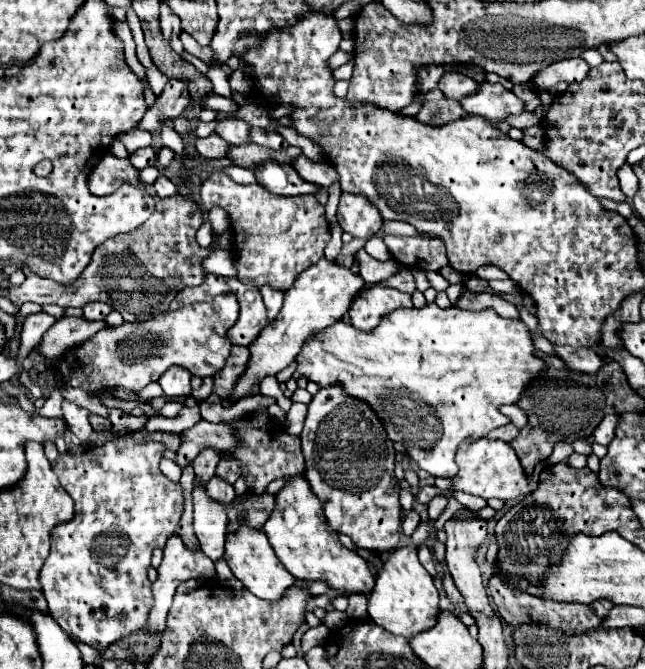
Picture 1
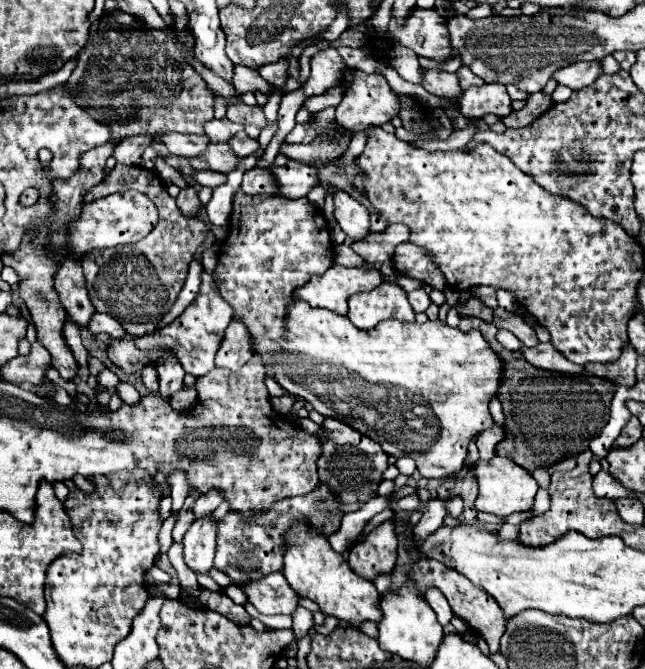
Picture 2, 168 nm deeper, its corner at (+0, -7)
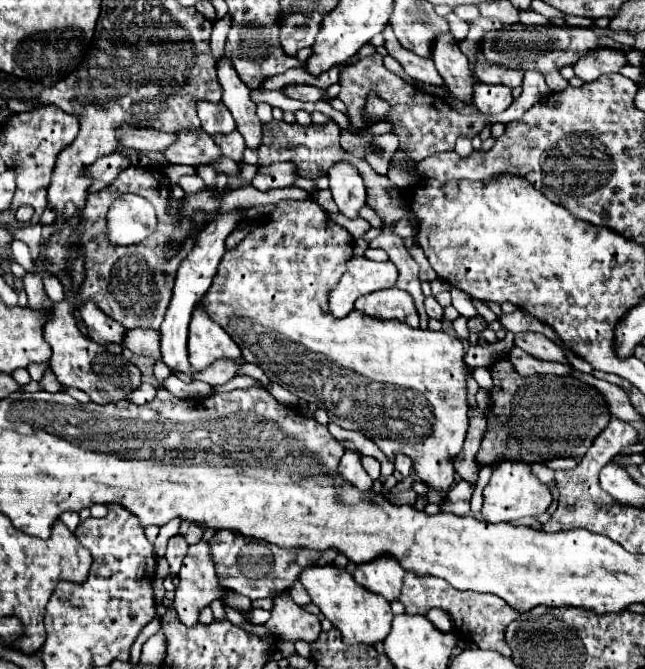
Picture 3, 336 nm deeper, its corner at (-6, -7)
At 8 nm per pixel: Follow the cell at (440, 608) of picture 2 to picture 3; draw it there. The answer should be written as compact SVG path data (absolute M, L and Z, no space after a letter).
M434 608L434 610L428 612L428 618L430 618L430 622L432 622L432 626L436 630L440 630L440 632L452 632L452 620L450 620L448 612L444 612L440 608Z

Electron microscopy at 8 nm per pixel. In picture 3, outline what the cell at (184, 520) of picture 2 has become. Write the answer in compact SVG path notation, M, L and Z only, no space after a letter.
M180 534L174 536L174 538L168 542L168 548L166 548L164 558L168 560L170 572L172 572L174 576L178 574L178 570L180 570L180 566L182 566L182 560L184 560L186 552L188 552L188 544L184 542L184 538L182 538Z

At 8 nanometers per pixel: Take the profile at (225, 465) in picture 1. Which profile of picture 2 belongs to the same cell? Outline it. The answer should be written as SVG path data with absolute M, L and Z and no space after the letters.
M212 490L212 492L208 492L208 494L202 494L202 496L194 502L194 514L196 514L196 518L210 516L222 502L224 502L224 496L222 496L218 490Z

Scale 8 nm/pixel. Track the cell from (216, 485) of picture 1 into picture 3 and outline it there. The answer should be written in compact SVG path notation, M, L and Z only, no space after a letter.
M198 542L188 548L180 570L180 584L174 592L172 608L178 612L178 620L192 628L198 622L202 608L210 606L214 600L222 598L222 588L218 588L218 576L214 576L214 564L210 564L208 542Z

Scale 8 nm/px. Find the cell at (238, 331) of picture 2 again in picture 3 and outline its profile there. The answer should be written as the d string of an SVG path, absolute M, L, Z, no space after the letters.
M214 362L210 368L202 370L202 372L194 372L192 378L194 380L200 380L200 382L206 382L210 386L222 386L226 384L228 380L232 380L238 372L242 364L226 364L226 362Z

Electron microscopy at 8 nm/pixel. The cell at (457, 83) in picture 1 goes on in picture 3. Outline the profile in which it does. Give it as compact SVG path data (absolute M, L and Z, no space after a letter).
M390 26L384 28L384 38L386 38L386 44L384 48L388 50L388 54L400 62L400 66L404 68L404 72L414 78L414 80L422 80L422 82L428 82L428 84L434 84L434 86L442 86L442 78L438 76L436 68L434 68L434 62L430 58L420 58L416 56L414 52L402 48L398 44L398 40L394 40L394 32Z

